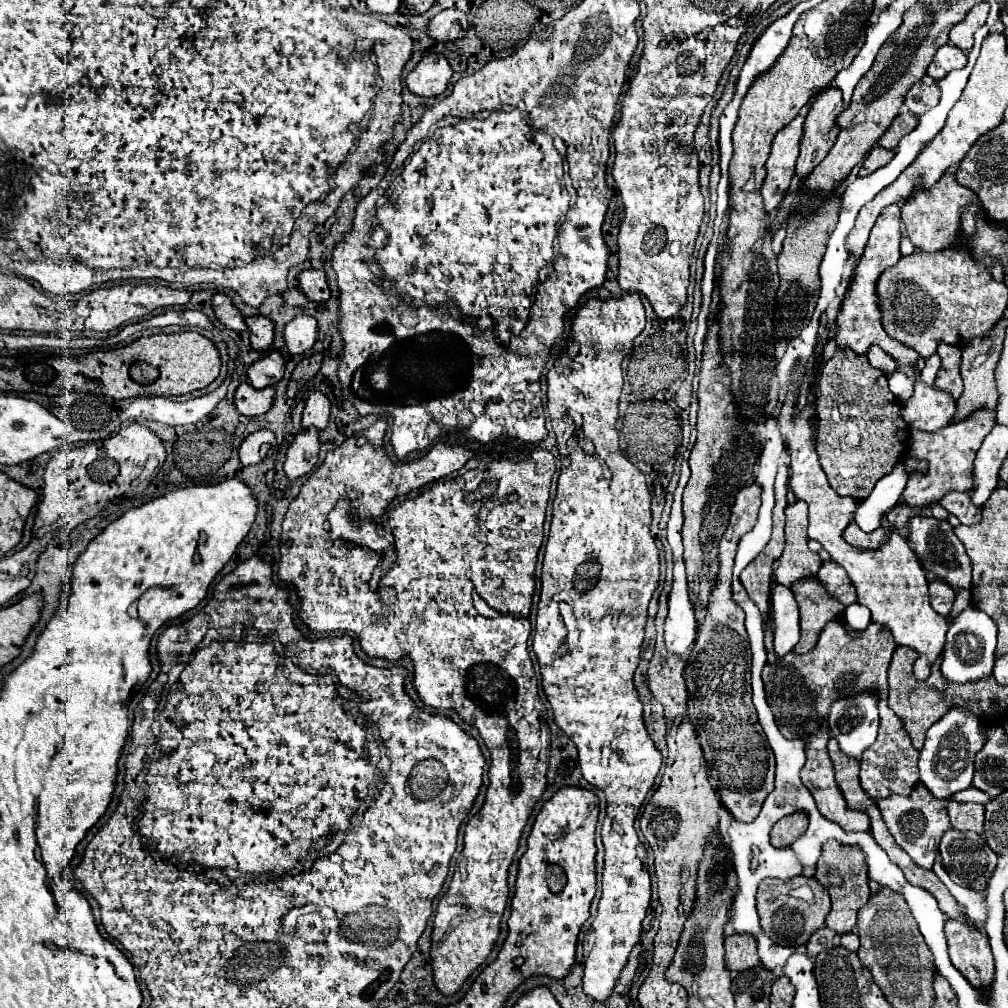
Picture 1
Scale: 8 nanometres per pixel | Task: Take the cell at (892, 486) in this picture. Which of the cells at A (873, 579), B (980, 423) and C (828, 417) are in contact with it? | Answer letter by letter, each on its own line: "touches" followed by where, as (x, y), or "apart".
A: touches (856, 509)
B: touches (905, 486)
C: touches (884, 475)

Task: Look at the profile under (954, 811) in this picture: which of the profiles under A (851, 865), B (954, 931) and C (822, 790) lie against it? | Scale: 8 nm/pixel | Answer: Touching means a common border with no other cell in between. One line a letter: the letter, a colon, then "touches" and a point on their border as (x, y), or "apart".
A: apart
B: apart
C: apart

